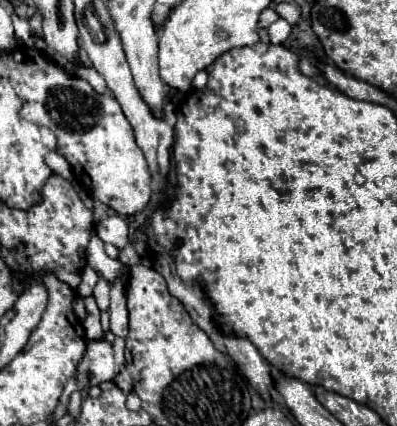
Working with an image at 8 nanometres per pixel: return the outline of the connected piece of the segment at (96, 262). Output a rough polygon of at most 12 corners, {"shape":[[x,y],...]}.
{"shape":[[95,234],[87,246],[87,264],[107,282],[125,272],[105,254]]}

